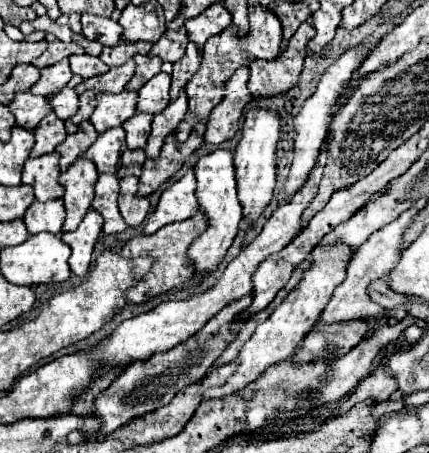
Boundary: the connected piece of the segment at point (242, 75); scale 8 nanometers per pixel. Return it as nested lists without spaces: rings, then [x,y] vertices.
[[[240,67],[226,83],[226,97],[212,109],[210,119],[206,123],[206,133],[204,133],[206,143],[220,145],[236,135],[240,117],[246,105],[252,101],[252,95],[246,87],[248,77],[250,77],[248,67]]]

